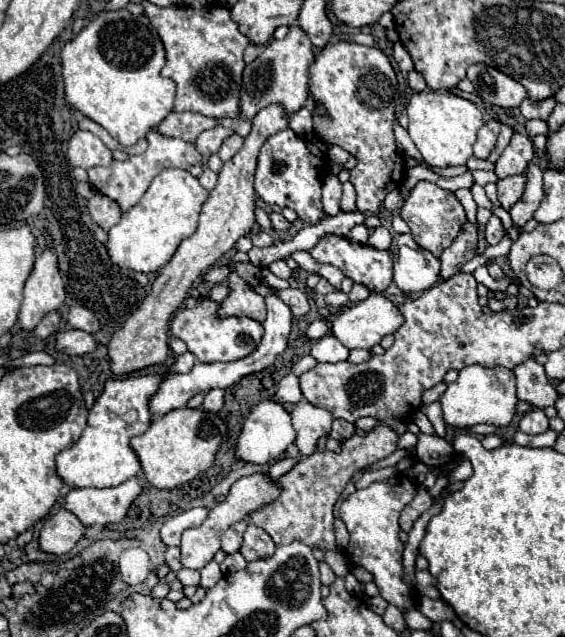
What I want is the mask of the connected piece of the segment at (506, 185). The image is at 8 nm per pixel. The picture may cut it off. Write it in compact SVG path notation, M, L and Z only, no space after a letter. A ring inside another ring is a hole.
M513 175L513 177L505 177L497 181L497 199L501 203L501 207L505 211L511 209L511 205L515 205L525 189L525 175Z

